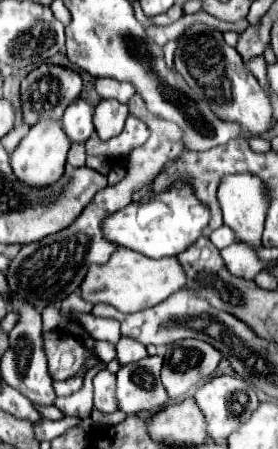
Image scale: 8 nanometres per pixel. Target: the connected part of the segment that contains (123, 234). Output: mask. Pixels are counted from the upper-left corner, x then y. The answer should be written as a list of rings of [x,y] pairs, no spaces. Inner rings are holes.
[[[182,181],[172,185],[172,189],[168,191],[154,195],[148,203],[132,201],[128,207],[110,213],[102,221],[102,233],[114,245],[128,247],[152,259],[160,259],[174,257],[180,251],[188,249],[200,237],[202,229],[208,225],[208,219],[208,207],[204,207],[204,203],[196,199],[192,185]]]

